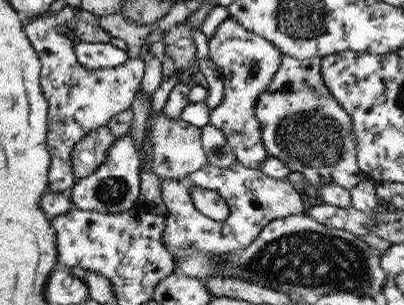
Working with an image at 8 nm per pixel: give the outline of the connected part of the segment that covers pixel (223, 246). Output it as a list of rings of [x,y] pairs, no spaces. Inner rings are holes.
[[[236,160],[227,168],[219,168],[209,163],[199,170],[187,174],[181,180],[160,180],[160,195],[166,208],[165,228],[161,239],[167,251],[173,255],[174,265],[187,247],[197,251],[219,252],[223,255],[239,251],[261,232],[269,222],[303,212],[303,201],[299,193],[287,180],[272,179],[253,168],[245,168]],[[199,187],[217,192],[228,208],[227,218],[214,221],[203,216],[193,205],[189,189]]]

